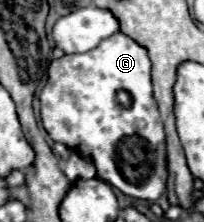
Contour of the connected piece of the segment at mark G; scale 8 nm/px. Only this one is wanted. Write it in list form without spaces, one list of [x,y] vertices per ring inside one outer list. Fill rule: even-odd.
[[[115,33],[91,51],[53,59],[47,73],[49,79],[39,95],[39,101],[41,123],[49,137],[91,159],[97,169],[97,177],[119,189],[123,195],[143,201],[157,201],[167,183],[167,155],[163,121],[151,91],[151,61],[147,51],[127,35]]]

